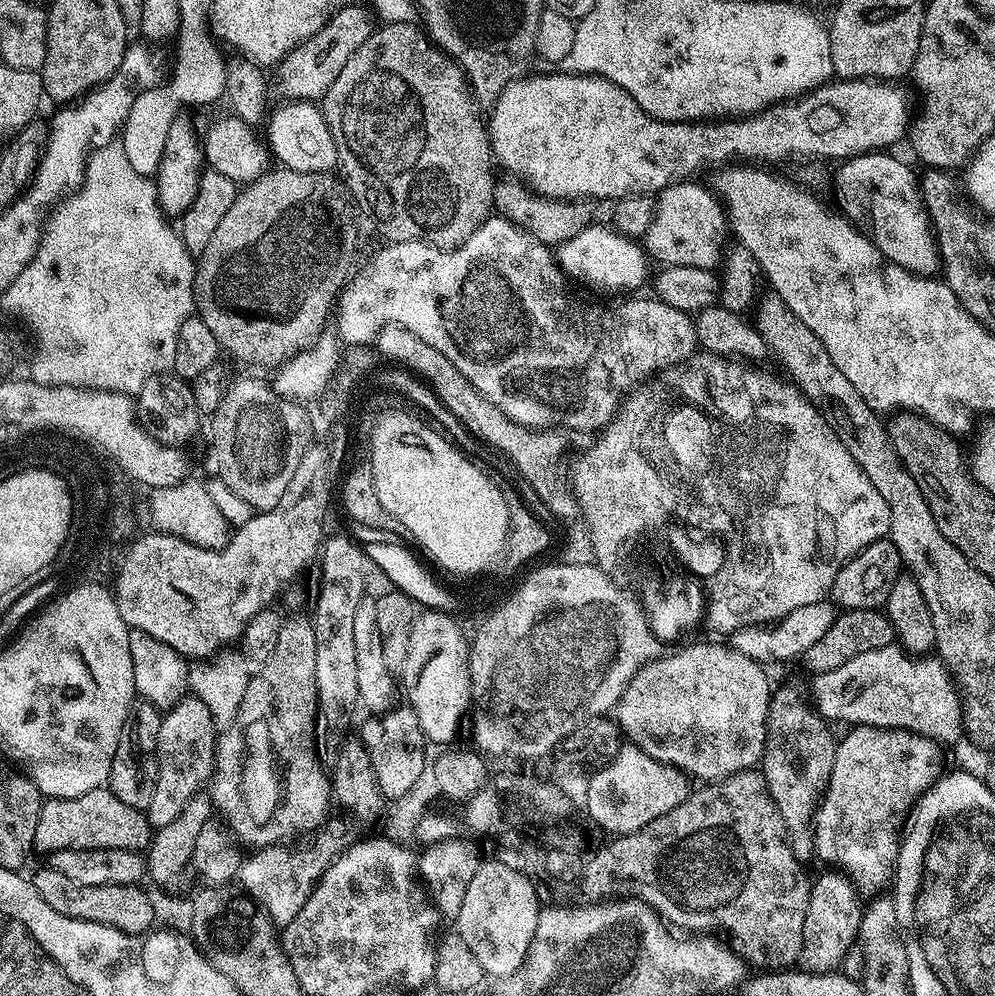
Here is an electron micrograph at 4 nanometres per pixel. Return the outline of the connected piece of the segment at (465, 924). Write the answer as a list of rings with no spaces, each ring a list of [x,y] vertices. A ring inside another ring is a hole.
[[[495,858],[485,859],[474,878],[470,878],[462,910],[454,917],[454,928],[485,973],[509,976],[524,961],[542,907],[531,882],[523,872],[510,870]]]

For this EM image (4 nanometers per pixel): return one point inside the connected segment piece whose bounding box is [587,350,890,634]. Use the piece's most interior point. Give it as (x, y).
(732, 445)

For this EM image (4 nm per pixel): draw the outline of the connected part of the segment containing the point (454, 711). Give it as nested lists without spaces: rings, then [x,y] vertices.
[[[424,610],[419,613],[410,626],[410,646],[406,653],[406,666],[402,666],[399,679],[402,681],[402,692],[408,695],[407,707],[414,710],[418,718],[418,726],[424,732],[425,741],[432,740],[436,746],[448,746],[460,732],[460,723],[465,723],[472,703],[472,683],[470,682],[470,670],[468,669],[469,641],[464,640],[460,628],[456,625],[457,617],[444,611]]]

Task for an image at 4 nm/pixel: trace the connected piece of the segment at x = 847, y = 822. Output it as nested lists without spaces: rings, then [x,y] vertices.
[[[858,724],[845,732],[848,733],[844,737],[839,737],[834,754],[834,770],[830,770],[830,782],[816,809],[814,852],[828,866],[835,866],[843,872],[852,881],[857,893],[864,895],[865,892],[868,898],[872,898],[883,893],[880,891],[887,884],[889,887],[893,879],[896,859],[900,853],[902,829],[915,809],[917,800],[945,775],[945,749],[935,740],[901,728],[875,728]]]

